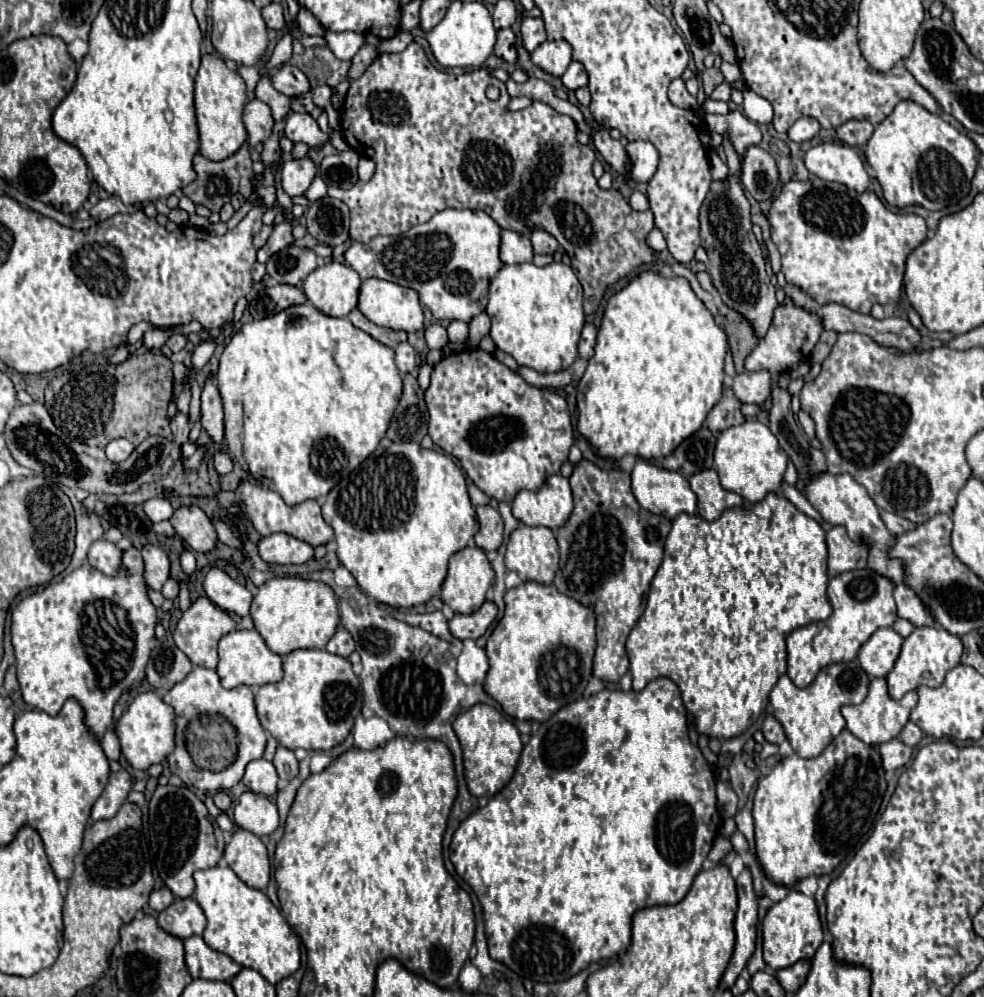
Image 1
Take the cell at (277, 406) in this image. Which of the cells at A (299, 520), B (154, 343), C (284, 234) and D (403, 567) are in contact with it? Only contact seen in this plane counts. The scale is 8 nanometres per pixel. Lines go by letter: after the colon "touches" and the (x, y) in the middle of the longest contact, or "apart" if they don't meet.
A: touches (283, 498)
B: apart
C: apart
D: touches (362, 461)

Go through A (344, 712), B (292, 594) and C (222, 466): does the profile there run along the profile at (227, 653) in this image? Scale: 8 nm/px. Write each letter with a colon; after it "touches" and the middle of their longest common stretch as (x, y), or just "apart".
A: touches (278, 681)
B: touches (267, 644)
C: apart

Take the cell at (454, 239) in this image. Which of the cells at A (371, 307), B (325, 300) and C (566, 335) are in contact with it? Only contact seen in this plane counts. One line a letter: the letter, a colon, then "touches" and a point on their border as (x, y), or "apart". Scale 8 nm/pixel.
A: touches (399, 285)
B: touches (354, 270)
C: touches (488, 287)

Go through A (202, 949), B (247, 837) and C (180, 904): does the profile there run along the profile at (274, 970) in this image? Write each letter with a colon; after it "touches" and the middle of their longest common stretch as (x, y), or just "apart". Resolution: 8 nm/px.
A: touches (221, 951)
B: touches (241, 879)
C: touches (203, 913)

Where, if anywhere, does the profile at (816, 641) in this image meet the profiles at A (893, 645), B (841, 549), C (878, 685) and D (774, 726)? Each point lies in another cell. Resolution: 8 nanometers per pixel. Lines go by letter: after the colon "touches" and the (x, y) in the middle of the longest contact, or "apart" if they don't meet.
A: touches (869, 637)
B: touches (847, 571)
C: apart
D: apart

